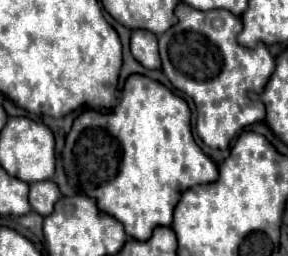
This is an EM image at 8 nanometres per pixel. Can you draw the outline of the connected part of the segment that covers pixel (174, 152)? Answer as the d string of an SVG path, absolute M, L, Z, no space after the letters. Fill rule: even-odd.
M131 74L125 80L119 106L113 106L109 112L85 110L75 118L65 138L63 166L75 192L95 198L97 206L123 222L127 236L135 240L149 240L153 228L169 226L173 208L187 188L217 180L217 164L203 154L191 134L191 110L187 102L143 74Z

